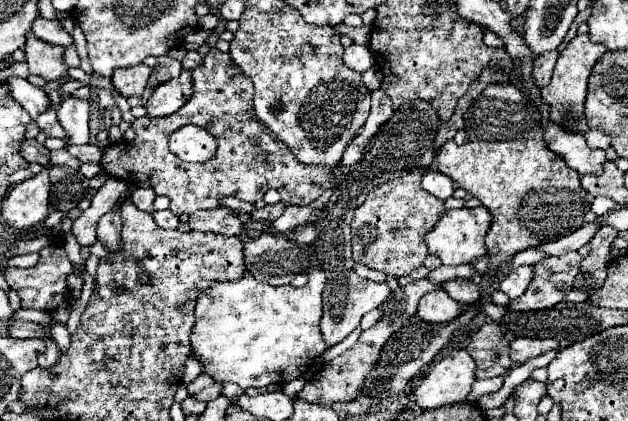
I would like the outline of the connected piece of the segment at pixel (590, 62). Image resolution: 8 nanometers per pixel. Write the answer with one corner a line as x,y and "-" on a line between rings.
576,35
562,51
558,57
558,63
554,67
552,81
542,87
542,101
552,107
550,119
558,123
560,127
584,133
588,123
584,119
584,99
586,99
586,89
588,89
588,77
594,67
594,63
606,53
608,49
602,43
592,43
588,35

